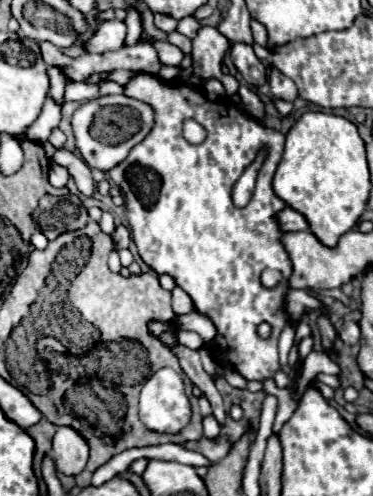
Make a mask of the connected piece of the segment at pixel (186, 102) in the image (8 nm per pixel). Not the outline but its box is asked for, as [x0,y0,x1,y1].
[109,75,291,381]

